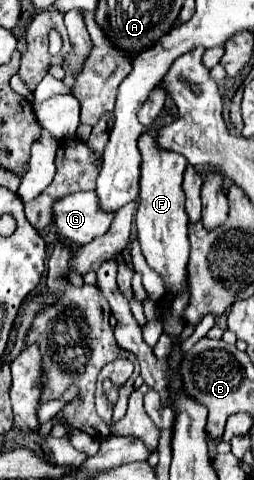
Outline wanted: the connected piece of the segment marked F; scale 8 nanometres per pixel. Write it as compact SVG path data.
M145 131L139 139L139 151L141 151L141 193L139 193L139 207L135 213L135 223L139 231L139 243L143 249L143 255L151 269L155 269L163 281L165 289L173 291L173 309L169 315L165 315L163 329L167 335L177 337L181 333L183 325L183 311L187 307L189 295L187 295L187 257L189 257L189 241L187 241L187 213L185 213L185 193L181 189L183 183L183 171L187 167L187 159L175 151L161 149L157 145L155 135Z

